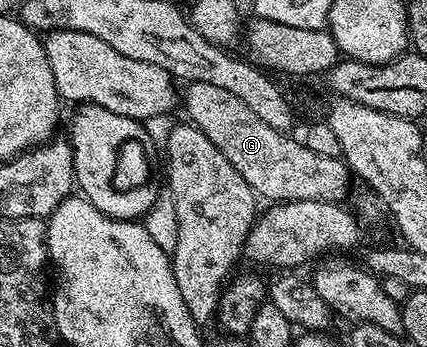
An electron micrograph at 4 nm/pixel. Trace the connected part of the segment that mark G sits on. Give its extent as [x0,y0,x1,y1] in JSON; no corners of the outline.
[182,81,354,204]

